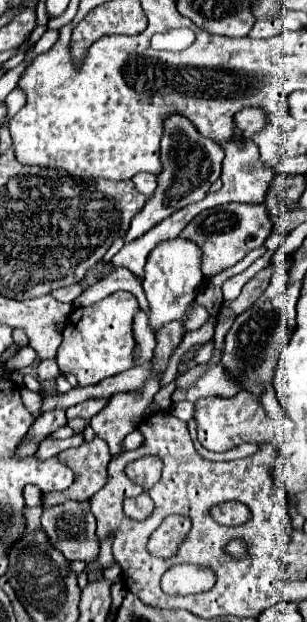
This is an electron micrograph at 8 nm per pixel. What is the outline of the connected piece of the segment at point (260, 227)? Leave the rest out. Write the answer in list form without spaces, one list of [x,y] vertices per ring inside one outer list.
[[[224,203],[212,209],[202,211],[188,223],[188,227],[180,233],[180,237],[192,239],[202,249],[202,271],[204,277],[212,277],[226,267],[238,263],[246,253],[264,245],[266,237],[272,231],[272,221],[266,213],[266,205],[250,205],[250,203]]]

